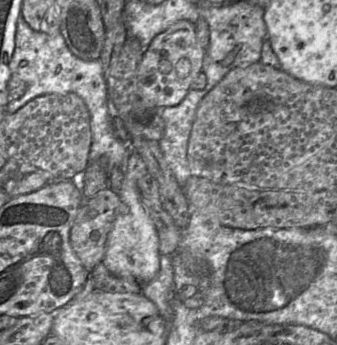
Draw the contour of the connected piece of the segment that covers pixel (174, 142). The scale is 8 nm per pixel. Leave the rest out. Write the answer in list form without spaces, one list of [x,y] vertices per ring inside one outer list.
[[[206,84],[202,90],[191,88],[179,104],[157,110],[164,123],[159,148],[180,186],[191,175],[187,161],[188,141],[198,105],[209,93],[208,86]]]

